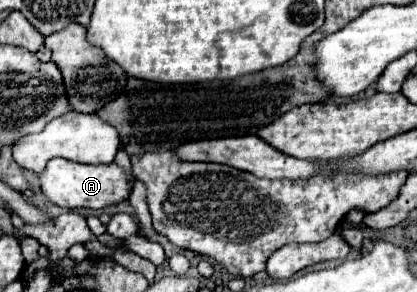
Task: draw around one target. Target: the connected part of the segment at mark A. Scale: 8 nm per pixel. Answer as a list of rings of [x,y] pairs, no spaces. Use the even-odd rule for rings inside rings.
[[[51,158],[41,174],[37,174],[41,192],[61,208],[103,208],[129,198],[131,186],[127,174],[113,162],[109,166],[85,166],[65,158]]]

